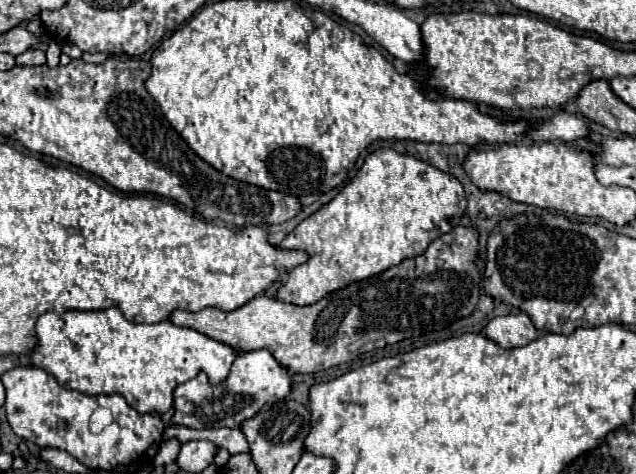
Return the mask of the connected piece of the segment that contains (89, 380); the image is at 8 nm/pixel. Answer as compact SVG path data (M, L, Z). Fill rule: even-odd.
M107 308L95 312L65 310L61 314L45 312L39 316L33 334L37 338L37 344L29 354L31 366L37 366L47 374L51 374L63 388L71 388L89 396L123 394L127 404L139 410L141 414L151 414L153 410L159 414L167 412L173 402L175 386L179 386L179 382L195 378L195 374L201 370L209 376L209 382L223 382L223 378L227 378L231 362L235 360L235 354L239 354L235 348L227 344L221 344L193 328L175 326L169 320L157 324L129 322L119 308Z

